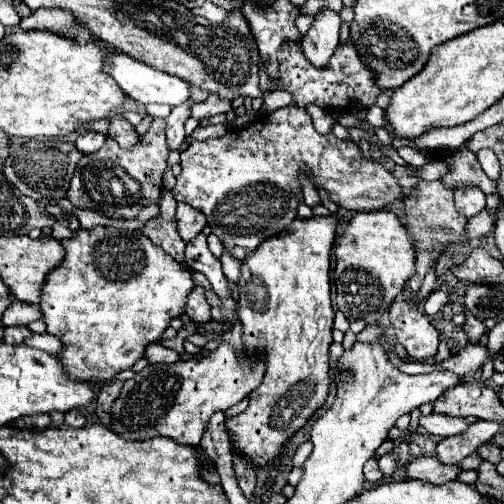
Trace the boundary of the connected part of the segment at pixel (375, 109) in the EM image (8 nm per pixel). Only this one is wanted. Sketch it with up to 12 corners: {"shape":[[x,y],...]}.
{"shape":[[378,105],[368,109],[366,121],[384,127],[386,117]]}

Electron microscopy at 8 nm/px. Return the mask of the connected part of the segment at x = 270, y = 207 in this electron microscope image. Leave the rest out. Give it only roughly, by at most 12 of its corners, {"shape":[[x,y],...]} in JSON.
{"shape":[[298,105],[192,141],[174,199],[238,261],[286,231],[310,167],[328,199],[404,197]]}

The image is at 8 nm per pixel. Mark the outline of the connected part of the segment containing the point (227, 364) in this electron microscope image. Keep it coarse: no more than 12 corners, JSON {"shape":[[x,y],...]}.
{"shape":[[224,341],[124,383],[110,429],[196,447],[262,381]]}

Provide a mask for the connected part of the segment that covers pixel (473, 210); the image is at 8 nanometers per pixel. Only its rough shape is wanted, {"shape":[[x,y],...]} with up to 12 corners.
{"shape":[[474,187],[454,191],[458,213],[474,217],[486,207],[486,195]]}

